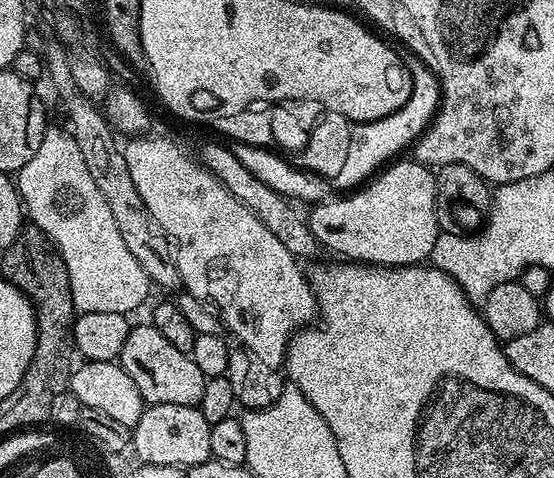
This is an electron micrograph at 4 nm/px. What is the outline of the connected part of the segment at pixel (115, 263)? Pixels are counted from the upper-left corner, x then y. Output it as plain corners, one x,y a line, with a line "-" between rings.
52,126
45,129
38,150
20,171
17,171
16,183
29,221
52,242
63,258
63,263
68,270
73,304
75,304
77,313
118,312
119,314
130,314
133,313
132,310
145,302
150,290
152,291
151,280
140,268
138,260
132,256
125,241
120,237
111,209
106,204
100,189
96,187
78,143
69,129
62,130
52,128

